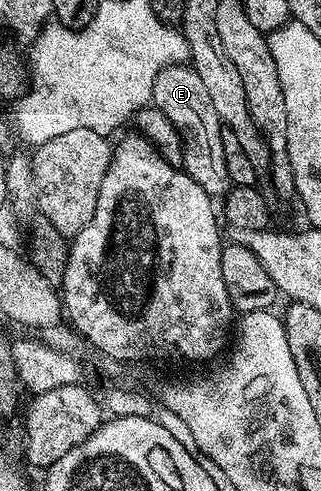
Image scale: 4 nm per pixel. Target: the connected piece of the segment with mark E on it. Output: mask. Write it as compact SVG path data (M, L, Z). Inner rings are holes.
M189 64L167 66L153 80L151 102L175 127L185 143L182 169L194 182L201 184L205 193L226 195L231 189L229 172L225 168L225 148L221 148L221 132L225 129L213 108L213 99L205 89L201 76Z

